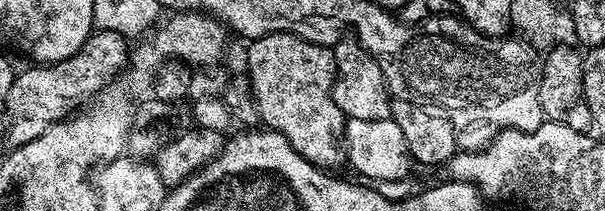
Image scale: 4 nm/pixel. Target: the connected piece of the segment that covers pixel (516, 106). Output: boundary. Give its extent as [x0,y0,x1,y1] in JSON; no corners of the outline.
[408,32,546,150]

